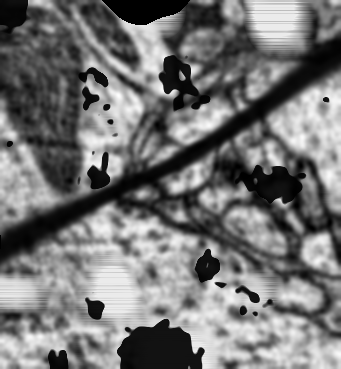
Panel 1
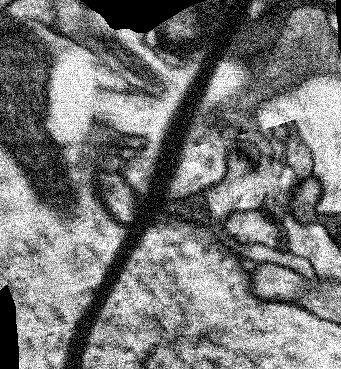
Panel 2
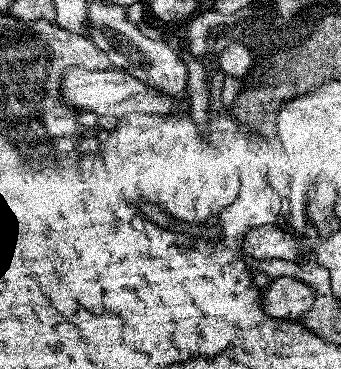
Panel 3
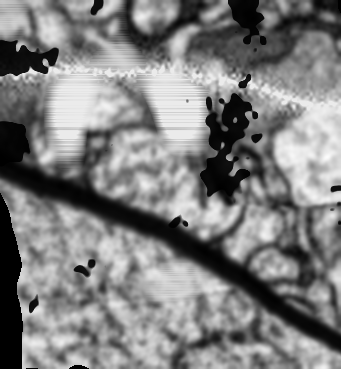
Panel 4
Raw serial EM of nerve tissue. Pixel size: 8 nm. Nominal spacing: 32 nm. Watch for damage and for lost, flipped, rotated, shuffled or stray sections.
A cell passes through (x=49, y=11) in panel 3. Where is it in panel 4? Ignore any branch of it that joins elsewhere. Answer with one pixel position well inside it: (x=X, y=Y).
(x=16, y=22)

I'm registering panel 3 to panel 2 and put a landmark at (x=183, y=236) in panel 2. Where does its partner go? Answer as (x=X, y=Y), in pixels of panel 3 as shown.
(x=202, y=256)

